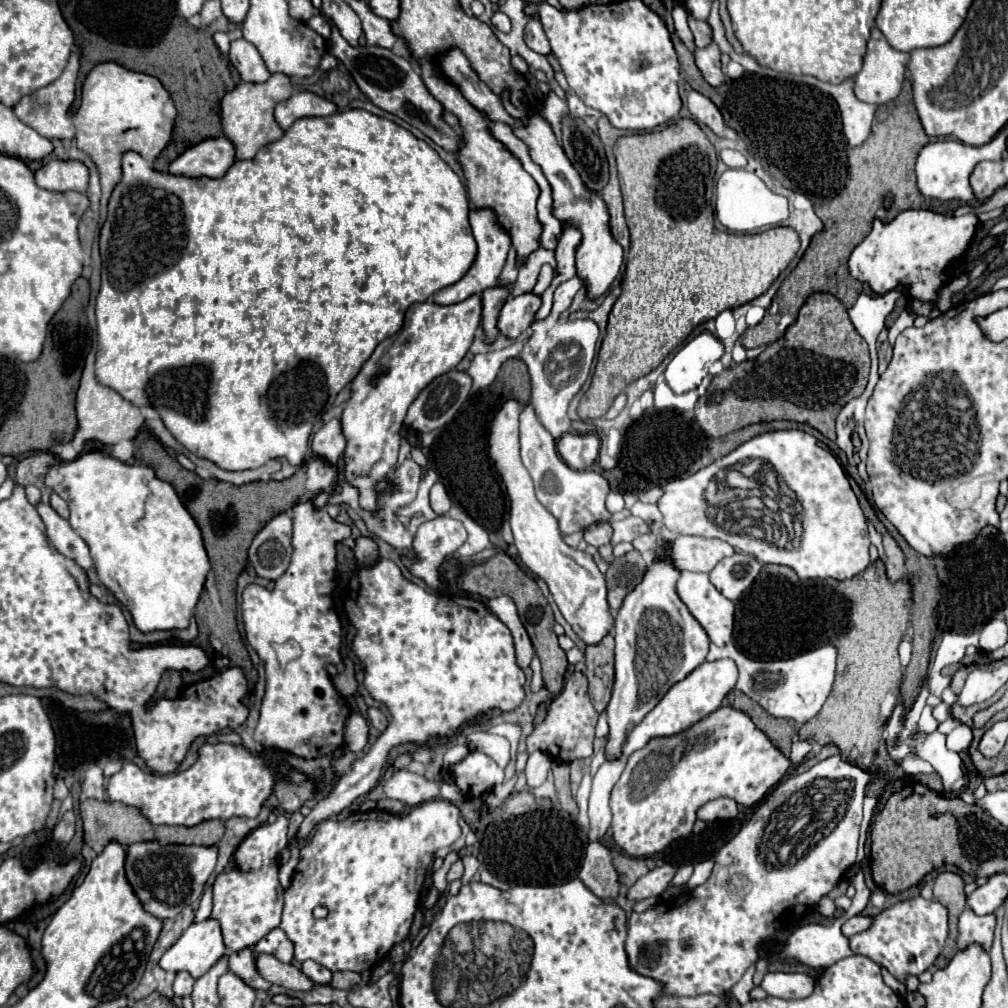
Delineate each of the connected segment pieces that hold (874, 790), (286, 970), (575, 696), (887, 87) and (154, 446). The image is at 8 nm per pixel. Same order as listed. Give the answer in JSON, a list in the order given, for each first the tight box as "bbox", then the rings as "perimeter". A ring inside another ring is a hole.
[{"bbox":[734,562,910,798],"perimeter":[[[882,562],[874,564],[874,574],[858,574],[850,580],[838,582],[838,580],[800,580],[796,572],[788,566],[776,566],[768,564],[762,568],[760,576],[754,580],[754,584],[740,596],[736,602],[736,624],[734,624],[734,644],[744,656],[752,660],[784,660],[798,654],[804,654],[808,648],[834,644],[838,646],[838,670],[836,670],[836,682],[834,692],[830,692],[826,704],[822,710],[800,726],[798,736],[800,740],[814,740],[820,746],[834,744],[840,750],[840,756],[848,760],[850,764],[858,764],[858,768],[864,768],[866,772],[876,772],[876,780],[868,784],[866,794],[880,798],[884,786],[892,780],[904,778],[904,772],[900,766],[888,756],[882,730],[886,720],[880,718],[880,702],[882,698],[892,692],[898,694],[900,682],[902,682],[902,670],[898,660],[898,644],[908,630],[910,622],[910,584],[908,582],[888,582],[886,574],[878,568],[884,568]]]},{"bbox":[256,954,314,990],"perimeter":[[[256,954],[256,968],[270,984],[278,984],[290,990],[310,990],[314,986],[294,964],[284,964],[268,954]]]},{"bbox":[526,672,598,762],"perimeter":[[[574,672],[566,682],[562,692],[552,700],[546,720],[536,726],[536,730],[528,736],[526,748],[528,752],[542,750],[548,752],[558,762],[572,762],[576,758],[592,756],[592,742],[594,742],[594,728],[598,722],[598,712],[594,710],[590,696],[588,696],[588,682],[582,672]]]},{"bbox":[854,28,910,106],"perimeter":[[[872,28],[868,48],[866,48],[866,56],[864,56],[864,66],[854,76],[854,94],[856,94],[856,98],[862,100],[862,102],[868,102],[868,104],[876,104],[876,106],[882,106],[882,104],[894,100],[902,90],[908,60],[910,60],[910,54],[894,50],[886,42],[882,32],[878,28]]]},{"bbox":[134,430,314,678],"perimeter":[[[140,430],[138,436],[134,438],[134,458],[140,464],[150,466],[160,480],[174,486],[182,504],[188,508],[188,512],[198,522],[198,526],[204,534],[204,544],[206,544],[208,556],[212,560],[212,570],[206,578],[206,590],[208,592],[206,590],[202,592],[200,602],[198,602],[196,612],[194,612],[196,622],[198,622],[198,630],[200,630],[198,644],[202,640],[208,640],[210,644],[220,640],[220,650],[222,650],[222,646],[230,646],[230,656],[228,656],[230,666],[242,668],[244,674],[250,678],[254,674],[254,666],[250,662],[246,646],[242,644],[240,634],[236,632],[238,628],[234,628],[236,626],[236,618],[234,618],[234,614],[236,614],[236,596],[234,596],[236,594],[236,580],[238,580],[238,576],[242,574],[242,570],[246,566],[246,550],[248,550],[248,544],[252,542],[250,538],[254,538],[256,532],[260,532],[260,528],[264,528],[262,524],[272,520],[276,514],[282,514],[282,512],[290,510],[298,502],[306,502],[306,500],[314,498],[314,494],[310,494],[304,488],[306,466],[300,466],[294,476],[290,476],[282,482],[272,482],[272,480],[270,482],[256,482],[256,484],[250,484],[252,488],[250,486],[234,486],[234,484],[218,482],[218,480],[214,480],[214,482],[212,480],[202,480],[198,474],[184,470],[166,452],[166,448],[154,438],[154,434],[150,434],[146,430]],[[230,488],[232,488],[232,496],[230,496]],[[256,500],[260,500],[260,504],[256,504]],[[234,638],[238,640],[238,646],[234,646],[236,644]]]}]

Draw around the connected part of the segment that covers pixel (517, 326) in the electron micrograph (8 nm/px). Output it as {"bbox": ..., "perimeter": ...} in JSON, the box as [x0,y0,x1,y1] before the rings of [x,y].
{"bbox":[498,294,542,340],"perimeter":[[[536,294],[508,298],[498,314],[498,332],[510,340],[522,336],[522,332],[526,332],[526,328],[532,324],[540,302],[542,300]]]}

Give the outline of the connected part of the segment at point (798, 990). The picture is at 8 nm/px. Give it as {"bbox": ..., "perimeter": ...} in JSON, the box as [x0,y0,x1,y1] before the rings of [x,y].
{"bbox":[760,972,814,1000],"perimeter":[[[768,972],[762,978],[760,986],[770,996],[794,1000],[794,998],[806,998],[806,996],[812,994],[812,990],[814,990],[814,978],[811,978],[808,974],[798,972],[794,972],[794,974]]]}

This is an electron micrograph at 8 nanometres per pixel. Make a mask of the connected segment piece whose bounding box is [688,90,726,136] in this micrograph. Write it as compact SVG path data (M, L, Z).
M696 90L688 92L688 110L690 110L690 114L694 118L698 118L700 124L708 126L718 136L726 136L726 124L722 120L722 114L720 114L720 110L716 108L716 104L710 98L702 96Z

